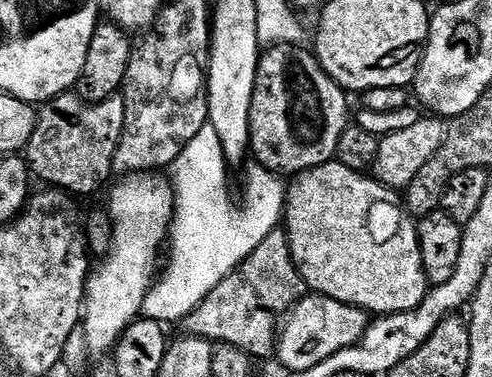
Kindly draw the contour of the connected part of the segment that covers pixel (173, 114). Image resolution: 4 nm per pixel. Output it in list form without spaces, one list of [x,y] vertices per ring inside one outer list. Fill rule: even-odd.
[[[129,89],[129,101],[125,104],[125,126],[121,142],[113,156],[113,168],[120,171],[149,171],[153,161],[172,163],[194,139],[202,125],[209,124],[208,99],[197,101],[158,100],[161,93],[141,93],[141,89]]]

